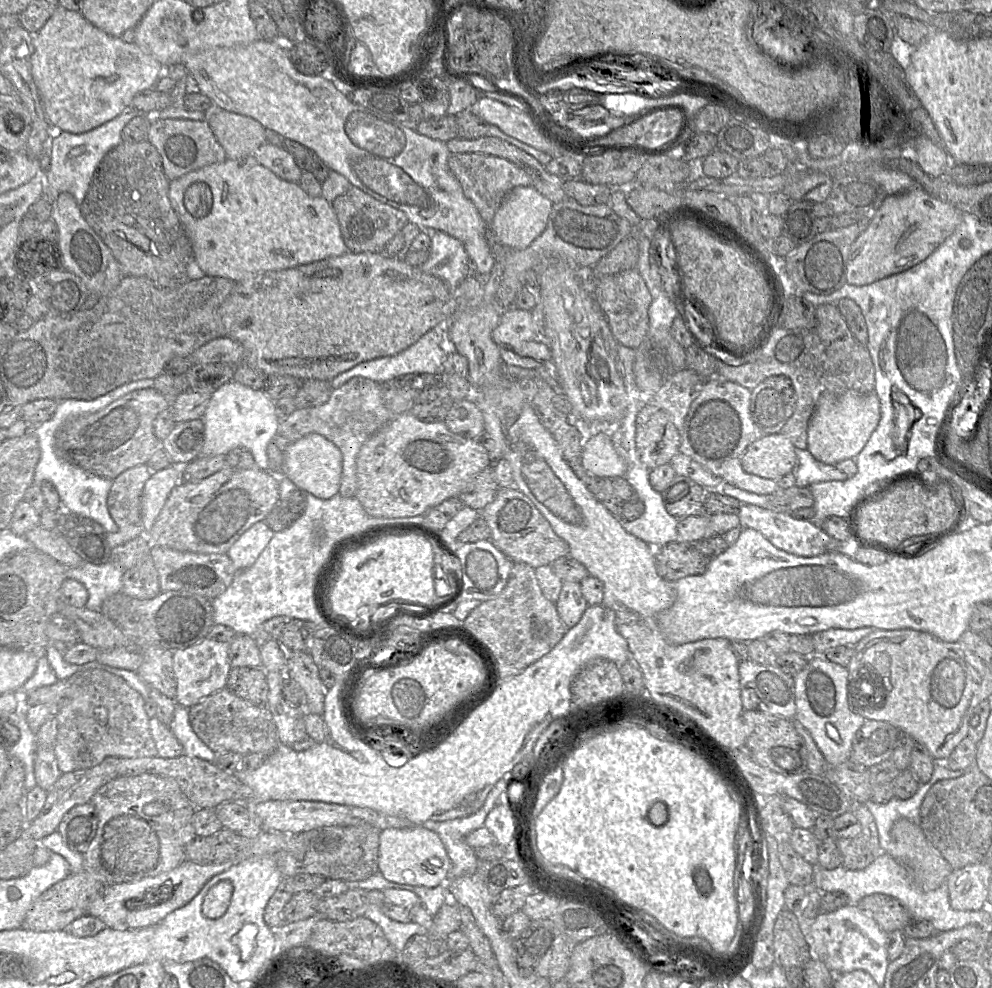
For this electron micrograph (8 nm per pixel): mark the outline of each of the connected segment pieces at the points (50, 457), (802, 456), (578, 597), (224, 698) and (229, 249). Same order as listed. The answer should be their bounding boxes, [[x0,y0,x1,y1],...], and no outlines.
[[33,379,153,533],[791,448,848,487],[555,581,589,629],[189,688,280,755],[169,155,348,282]]

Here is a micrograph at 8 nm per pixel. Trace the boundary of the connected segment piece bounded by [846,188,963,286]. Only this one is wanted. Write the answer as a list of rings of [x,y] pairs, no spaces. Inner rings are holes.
[[[922,188],[887,195],[881,206],[870,214],[867,229],[850,246],[846,282],[854,286],[869,285],[922,262],[953,233],[962,212]]]

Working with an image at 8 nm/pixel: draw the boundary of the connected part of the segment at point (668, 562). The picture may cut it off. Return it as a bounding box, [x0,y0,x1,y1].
[655,542,711,582]

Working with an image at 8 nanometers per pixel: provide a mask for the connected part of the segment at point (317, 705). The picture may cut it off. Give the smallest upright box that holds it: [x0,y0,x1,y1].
[285,652,326,715]

